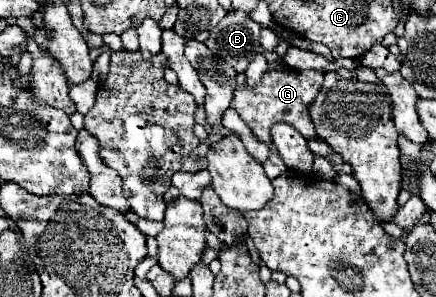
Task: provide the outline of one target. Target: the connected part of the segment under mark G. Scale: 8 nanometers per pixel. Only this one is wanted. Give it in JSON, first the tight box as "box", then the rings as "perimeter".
{"box":[231,69,325,147],"perimeter":[[[275,69],[267,71],[261,77],[261,83],[257,87],[241,85],[235,89],[235,97],[231,101],[231,107],[241,115],[241,119],[249,125],[253,135],[265,143],[267,147],[273,145],[271,139],[271,127],[275,123],[289,123],[295,127],[305,139],[319,139],[317,131],[313,127],[313,121],[309,117],[309,105],[315,101],[321,83],[323,83],[325,71],[295,71],[295,69]]]}

